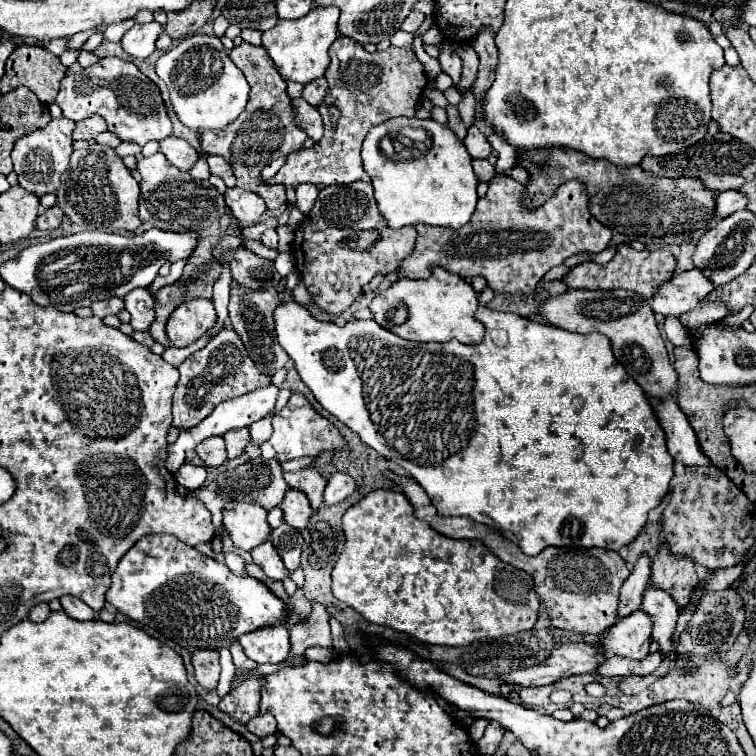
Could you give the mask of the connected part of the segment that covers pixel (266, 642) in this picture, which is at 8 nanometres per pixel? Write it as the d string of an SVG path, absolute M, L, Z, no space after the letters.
M261 628L261 632L249 632L239 640L243 652L257 664L281 664L289 654L289 630L287 628Z

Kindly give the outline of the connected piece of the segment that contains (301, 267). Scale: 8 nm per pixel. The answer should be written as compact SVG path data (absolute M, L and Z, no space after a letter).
M353 182L319 190L313 210L295 230L291 254L311 300L323 312L341 314L355 302L361 288L369 284L373 276L387 276L399 268L401 260L413 252L415 236L417 232L413 226L401 230L389 228L385 218L377 212L373 186L369 182Z

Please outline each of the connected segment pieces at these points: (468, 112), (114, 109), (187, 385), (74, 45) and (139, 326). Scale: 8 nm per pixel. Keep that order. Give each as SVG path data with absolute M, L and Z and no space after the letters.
M469 88L467 94L463 96L463 100L459 102L459 114L465 120L465 124L473 124L473 106L471 106L471 100L473 100L473 92Z
M101 58L97 64L83 68L77 74L67 74L61 80L57 94L63 116L79 122L93 114L99 114L107 122L107 130L121 142L133 142L145 146L151 140L163 140L171 136L171 120L165 112L159 88L133 64L121 58Z
M223 328L221 332L217 332L203 350L195 352L179 366L179 374L181 378L173 396L175 428L193 428L201 420L205 420L217 404L271 384L269 376L261 376L261 372L257 372L253 360L249 360L249 354L245 352L243 342L233 332L233 328Z
M85 30L85 32L79 32L79 34L75 34L73 38L69 38L69 42L67 42L67 50L79 50L91 34L95 34L95 30Z
M137 288L133 292L129 292L125 298L125 310L131 314L131 326L133 330L147 330L155 318L155 302L153 296L145 290L145 288Z

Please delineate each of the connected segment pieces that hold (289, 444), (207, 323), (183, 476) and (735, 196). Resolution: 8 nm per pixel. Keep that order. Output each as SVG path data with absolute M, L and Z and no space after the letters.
M293 394L287 406L273 416L271 446L277 452L277 460L285 462L285 460L303 458L303 456L317 456L323 450L341 448L341 434L337 432L335 424L331 424L329 420L325 420L321 414L313 410L313 406L303 394Z
M187 300L175 308L167 320L167 336L173 346L185 348L199 340L217 322L211 300Z
M185 462L185 464L177 470L175 480L177 480L177 484L185 486L187 490L197 490L197 488L203 486L205 476L207 476L207 472L205 472L203 466L193 466L193 464L187 464L187 462Z
M729 190L729 192L715 194L715 216L717 218L727 218L739 210L745 210L745 196L741 196L741 192Z

